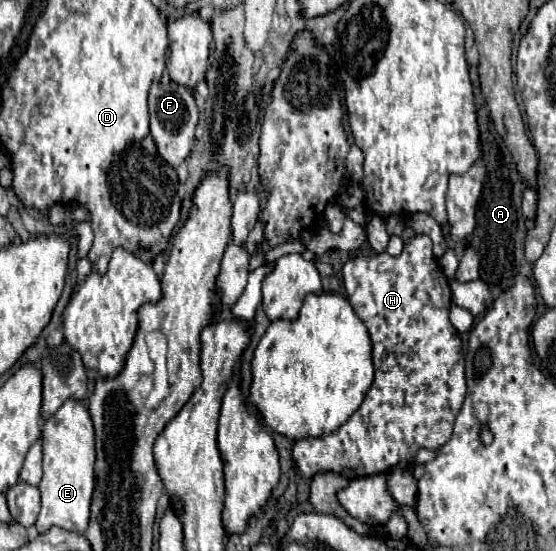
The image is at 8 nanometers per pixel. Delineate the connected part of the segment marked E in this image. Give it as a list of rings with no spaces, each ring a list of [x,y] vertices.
[[[67,400],[43,426],[41,432],[41,442],[43,442],[43,480],[39,484],[41,490],[41,512],[35,522],[39,532],[47,532],[51,526],[71,530],[77,534],[83,534],[89,522],[89,504],[91,504],[91,494],[95,488],[93,480],[93,464],[95,464],[95,432],[93,432],[93,422],[89,416],[89,410],[83,406],[79,400]]]

